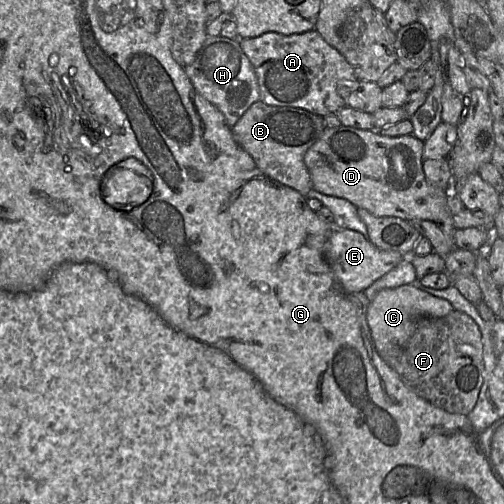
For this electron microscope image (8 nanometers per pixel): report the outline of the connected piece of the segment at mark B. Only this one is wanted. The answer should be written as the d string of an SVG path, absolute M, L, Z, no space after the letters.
M260 100L254 103L231 128L233 139L254 160L257 167L268 177L289 186L303 196L313 188L310 173L304 162L306 151L318 140L324 131L323 117L301 108L269 106Z

